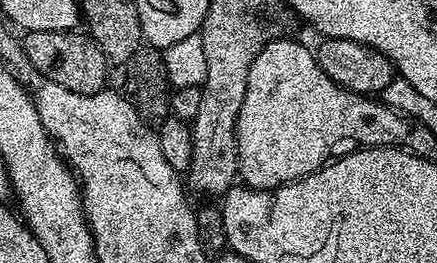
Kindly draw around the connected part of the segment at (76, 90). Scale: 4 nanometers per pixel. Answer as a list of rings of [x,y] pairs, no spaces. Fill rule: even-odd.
[[[79,30],[70,32],[29,32],[21,40],[29,62],[38,70],[40,76],[57,82],[57,86],[65,86],[65,90],[73,90],[73,94],[97,94],[108,87],[107,55],[97,46],[90,35]]]

